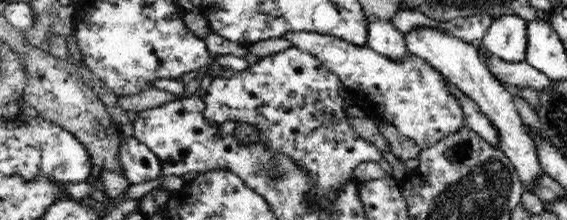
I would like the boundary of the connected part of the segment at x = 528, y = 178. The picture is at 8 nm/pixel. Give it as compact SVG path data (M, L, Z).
M420 27L404 35L406 48L413 55L423 58L430 66L439 70L445 79L457 86L464 94L467 94L478 104L484 115L492 121L492 125L498 130L500 148L510 159L523 185L524 192L534 194L534 185L544 176L544 171L538 161L534 139L529 135L529 129L520 115L513 96L506 90L502 83L490 72L483 62L474 45L464 42L461 38L452 36L434 27Z

